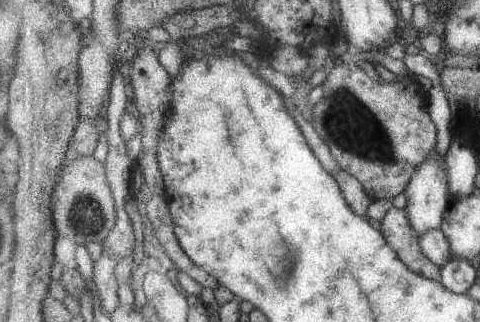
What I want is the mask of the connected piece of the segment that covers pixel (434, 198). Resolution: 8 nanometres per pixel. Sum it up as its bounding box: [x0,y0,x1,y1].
[406,151,453,235]

